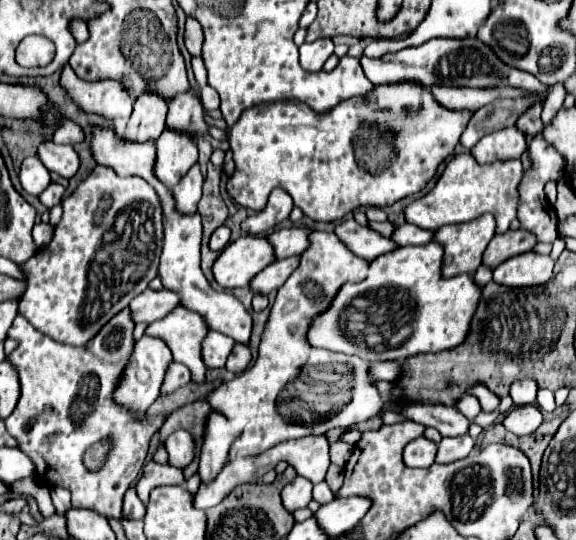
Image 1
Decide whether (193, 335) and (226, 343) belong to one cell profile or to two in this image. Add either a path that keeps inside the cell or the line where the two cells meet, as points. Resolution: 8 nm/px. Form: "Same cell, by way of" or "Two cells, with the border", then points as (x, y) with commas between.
Two cells, with the border (206, 369), (202, 358), (202, 342), (203, 339), (206, 338), (206, 334), (210, 331), (210, 329)

